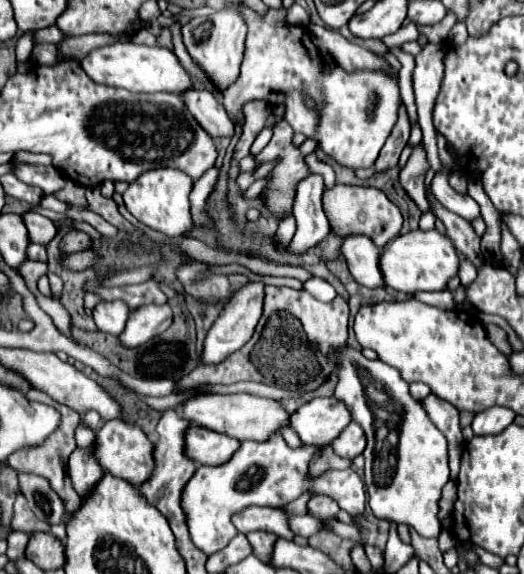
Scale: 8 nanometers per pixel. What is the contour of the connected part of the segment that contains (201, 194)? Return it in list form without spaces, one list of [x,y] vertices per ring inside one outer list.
[[[213,166],[193,184],[193,190],[191,190],[191,210],[193,210],[193,222],[197,226],[203,226],[203,224],[211,222],[207,212],[205,212],[205,204],[207,204],[209,194],[213,192],[217,174],[219,174],[219,169]]]

